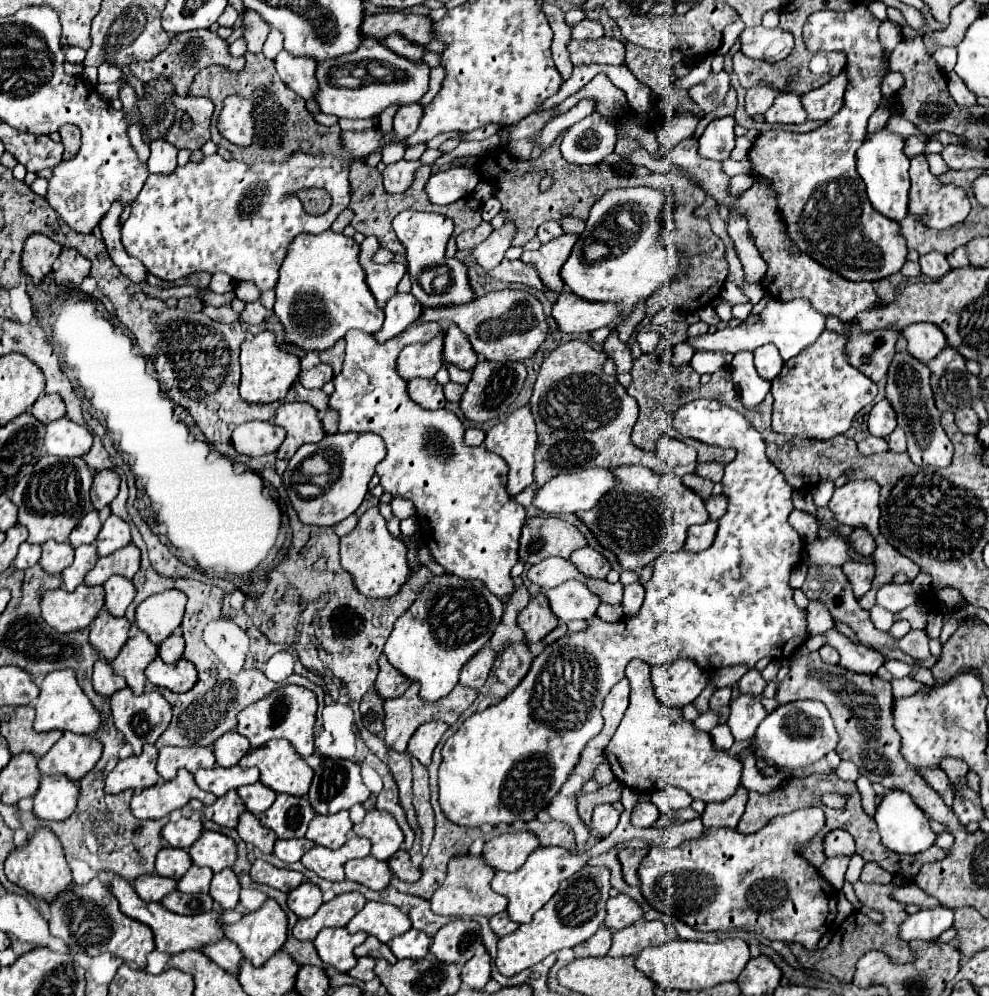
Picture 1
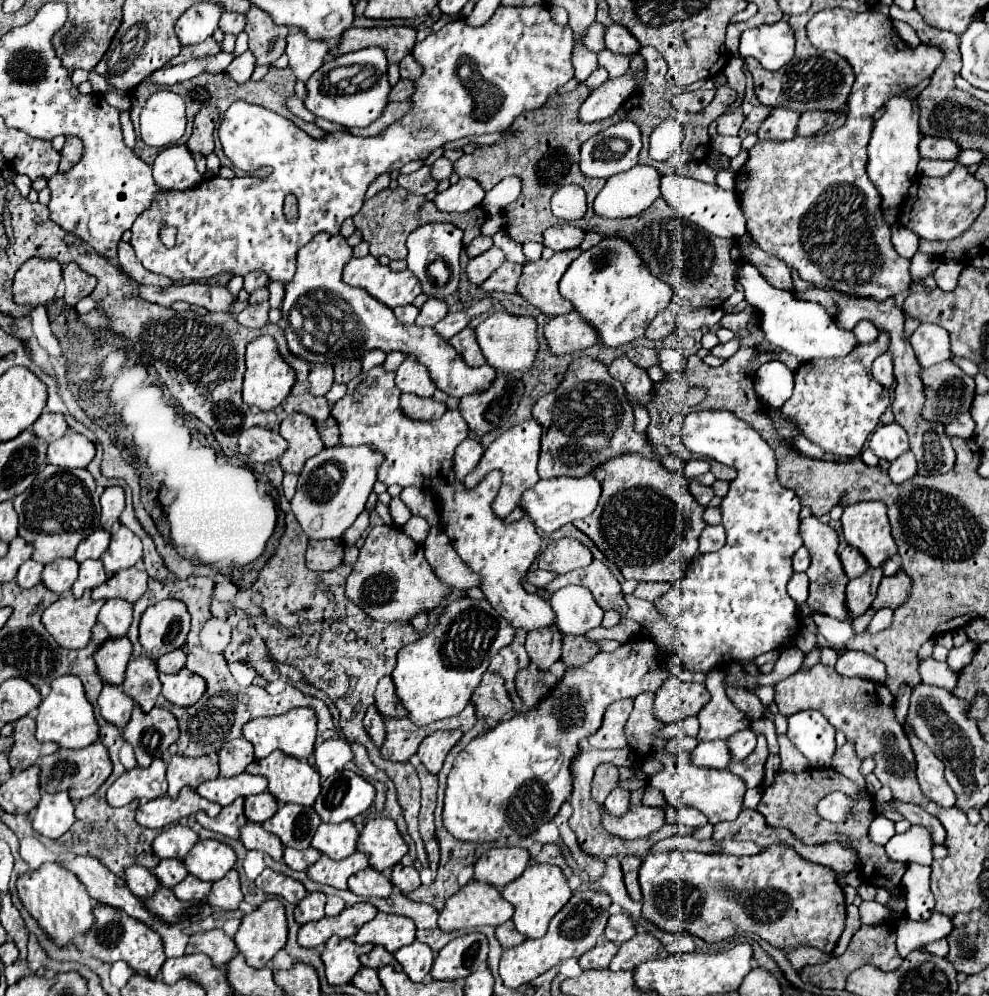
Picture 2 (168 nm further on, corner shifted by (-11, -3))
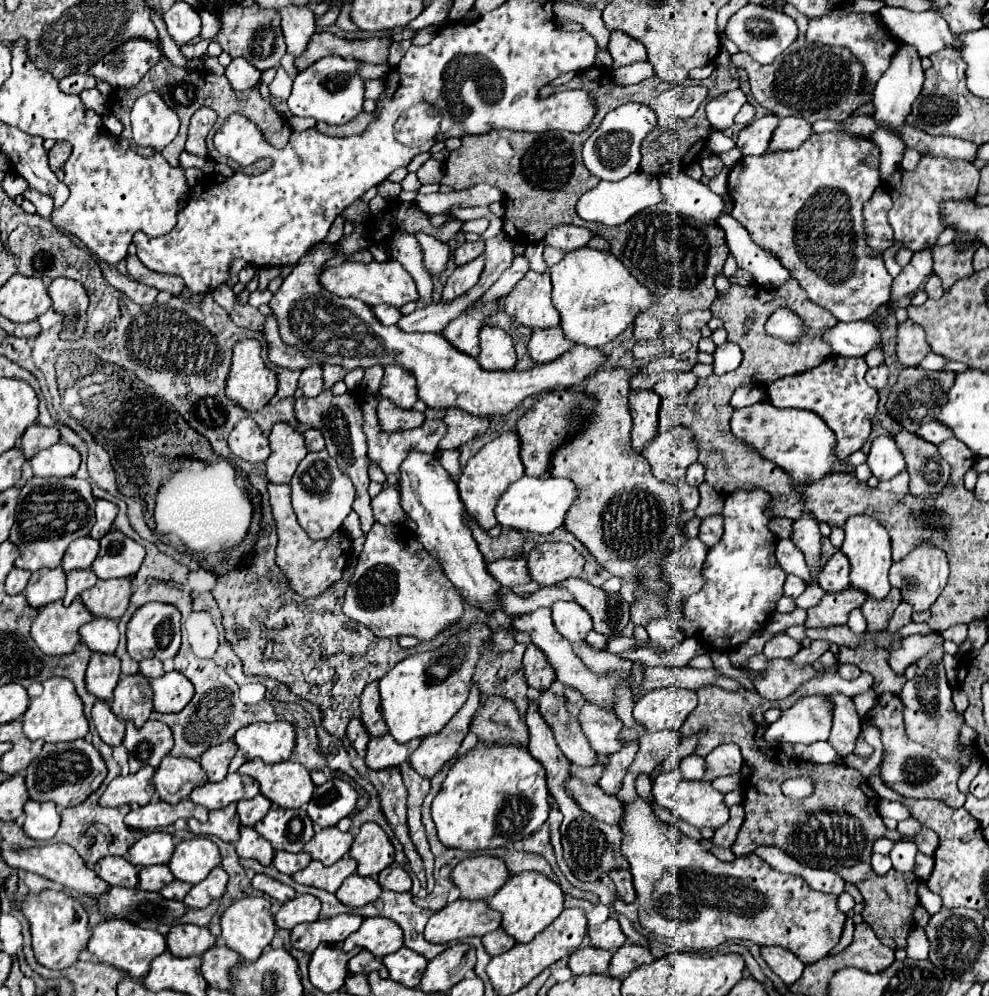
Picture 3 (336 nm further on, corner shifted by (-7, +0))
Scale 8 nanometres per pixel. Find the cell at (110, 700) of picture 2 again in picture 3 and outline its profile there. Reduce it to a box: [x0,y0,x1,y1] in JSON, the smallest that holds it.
[93,700,125,746]

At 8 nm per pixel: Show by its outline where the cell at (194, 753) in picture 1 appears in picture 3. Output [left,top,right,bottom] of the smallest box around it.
[153,756,207,804]

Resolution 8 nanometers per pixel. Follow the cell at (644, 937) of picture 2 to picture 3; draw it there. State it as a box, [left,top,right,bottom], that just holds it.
[609,942,655,980]

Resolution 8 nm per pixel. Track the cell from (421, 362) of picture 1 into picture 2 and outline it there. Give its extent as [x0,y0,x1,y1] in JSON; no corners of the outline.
[397,359,437,397]

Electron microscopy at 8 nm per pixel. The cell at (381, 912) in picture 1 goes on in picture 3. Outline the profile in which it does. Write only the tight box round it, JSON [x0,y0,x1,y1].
[343,918,403,958]

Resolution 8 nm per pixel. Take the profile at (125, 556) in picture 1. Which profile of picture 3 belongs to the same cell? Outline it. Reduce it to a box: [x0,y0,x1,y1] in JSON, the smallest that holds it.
[81,578,131,620]

